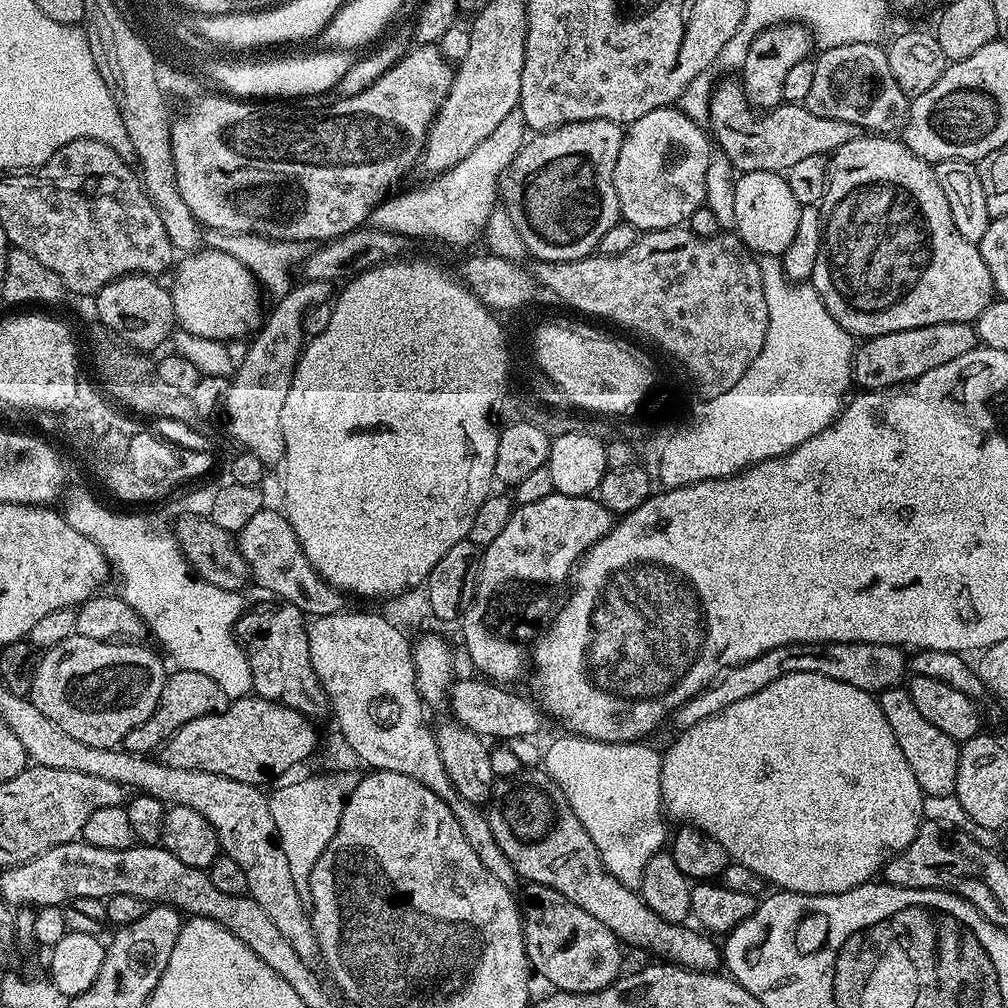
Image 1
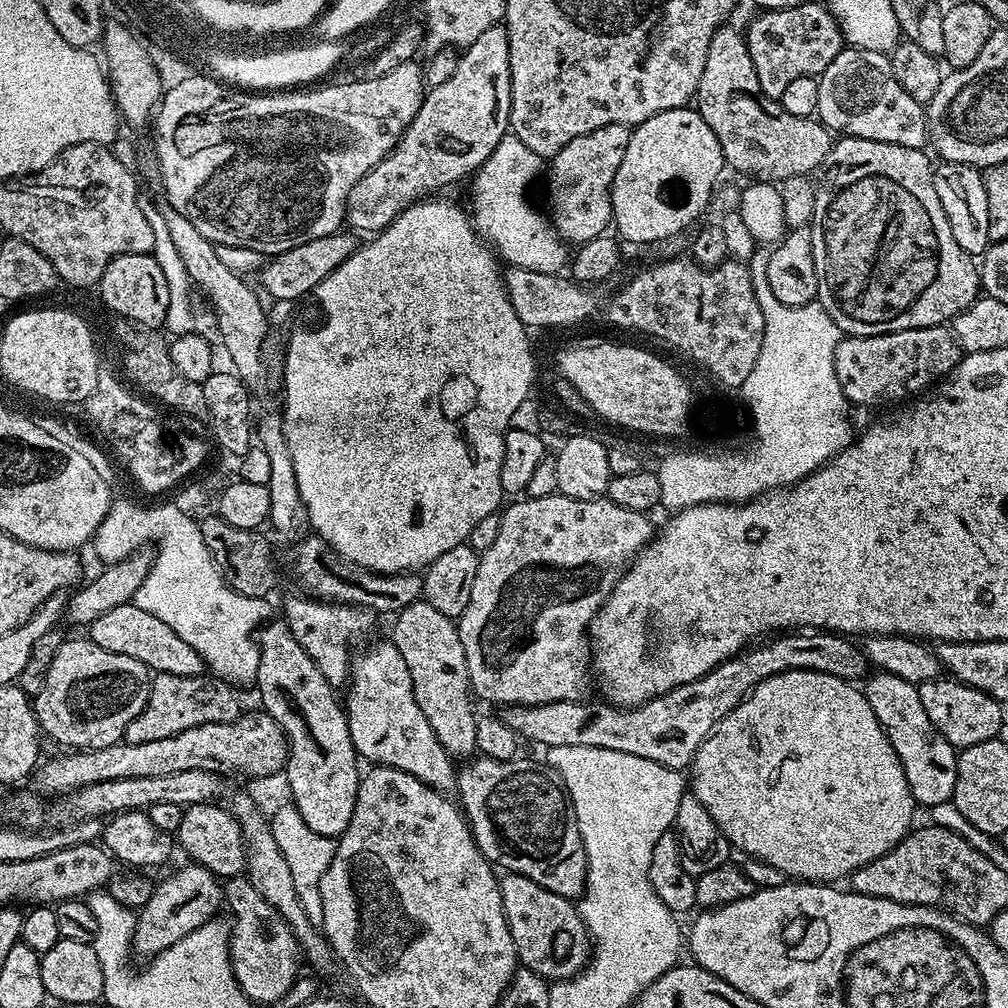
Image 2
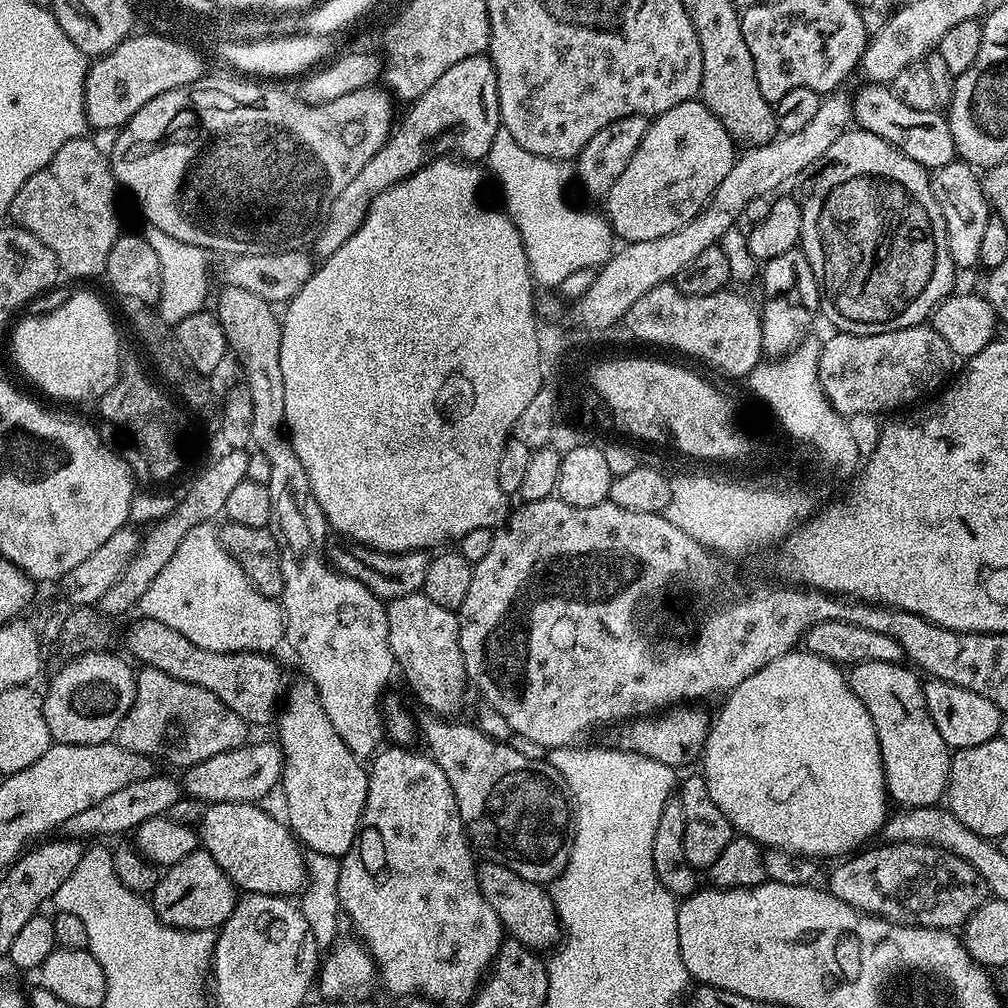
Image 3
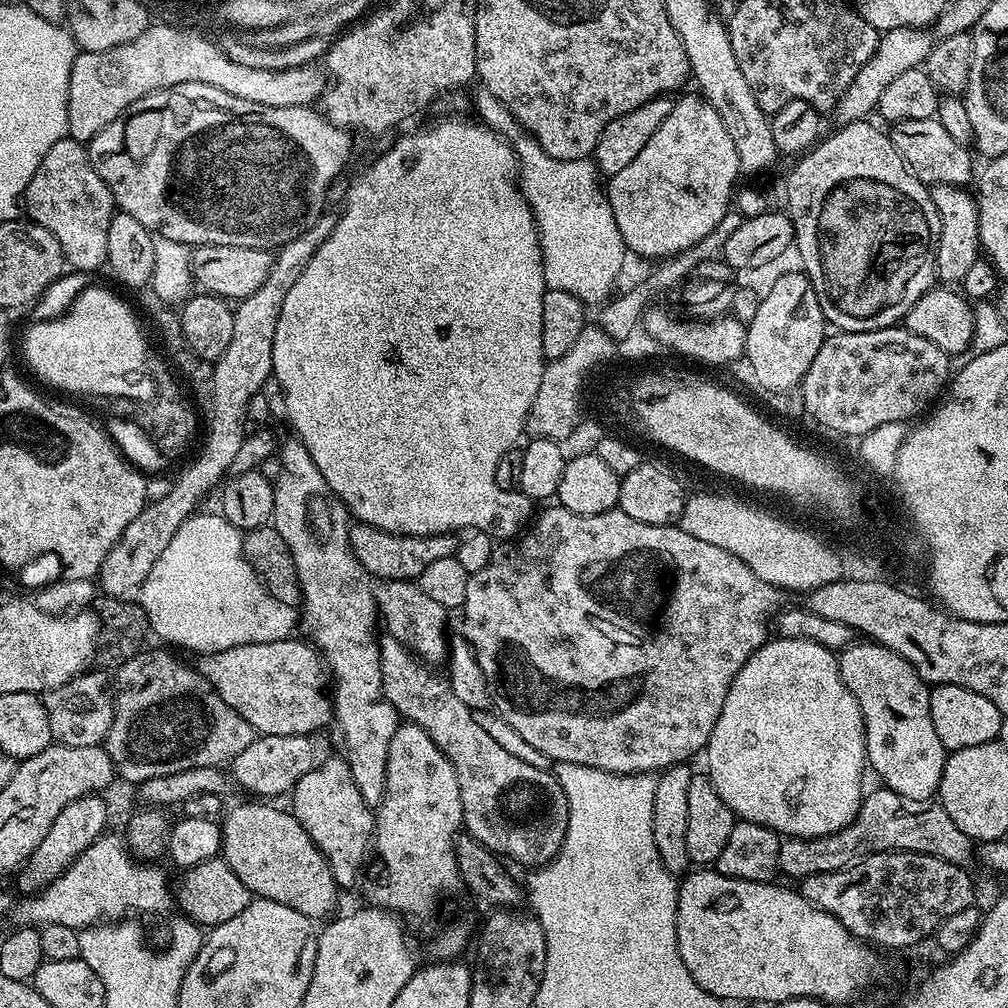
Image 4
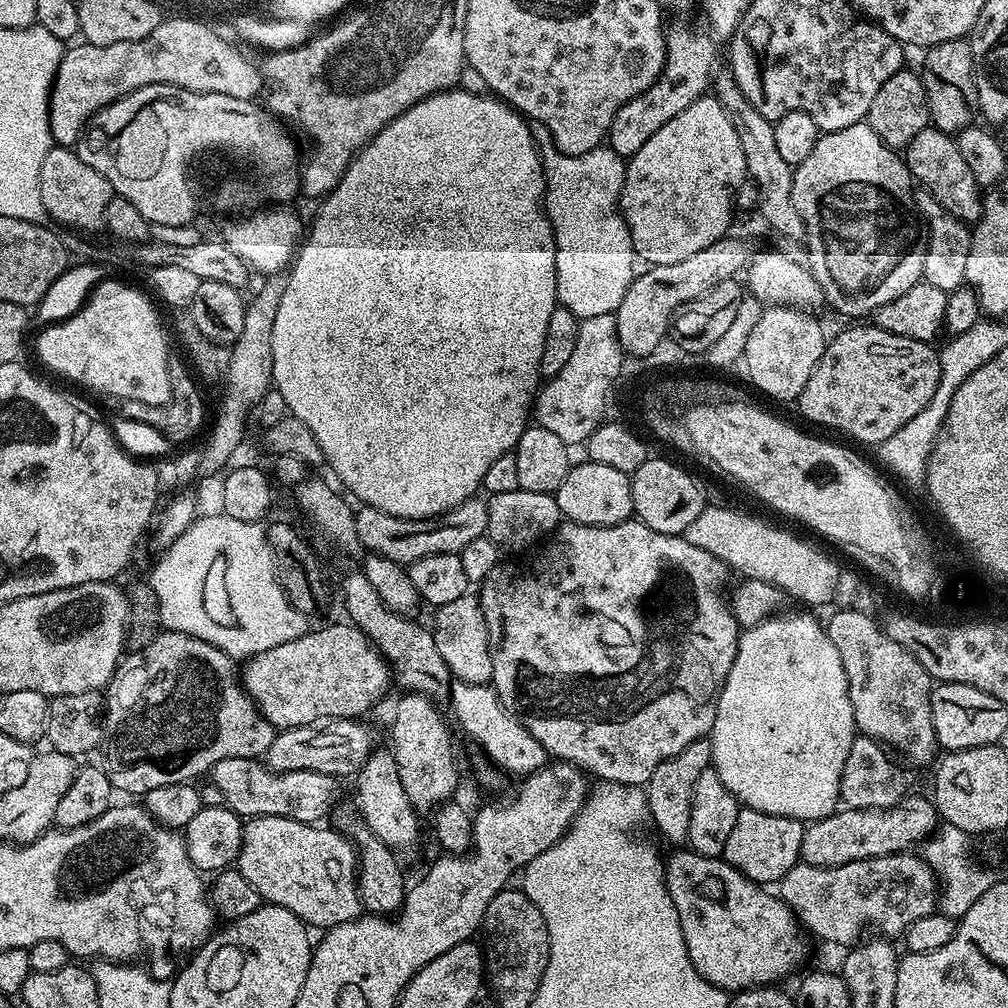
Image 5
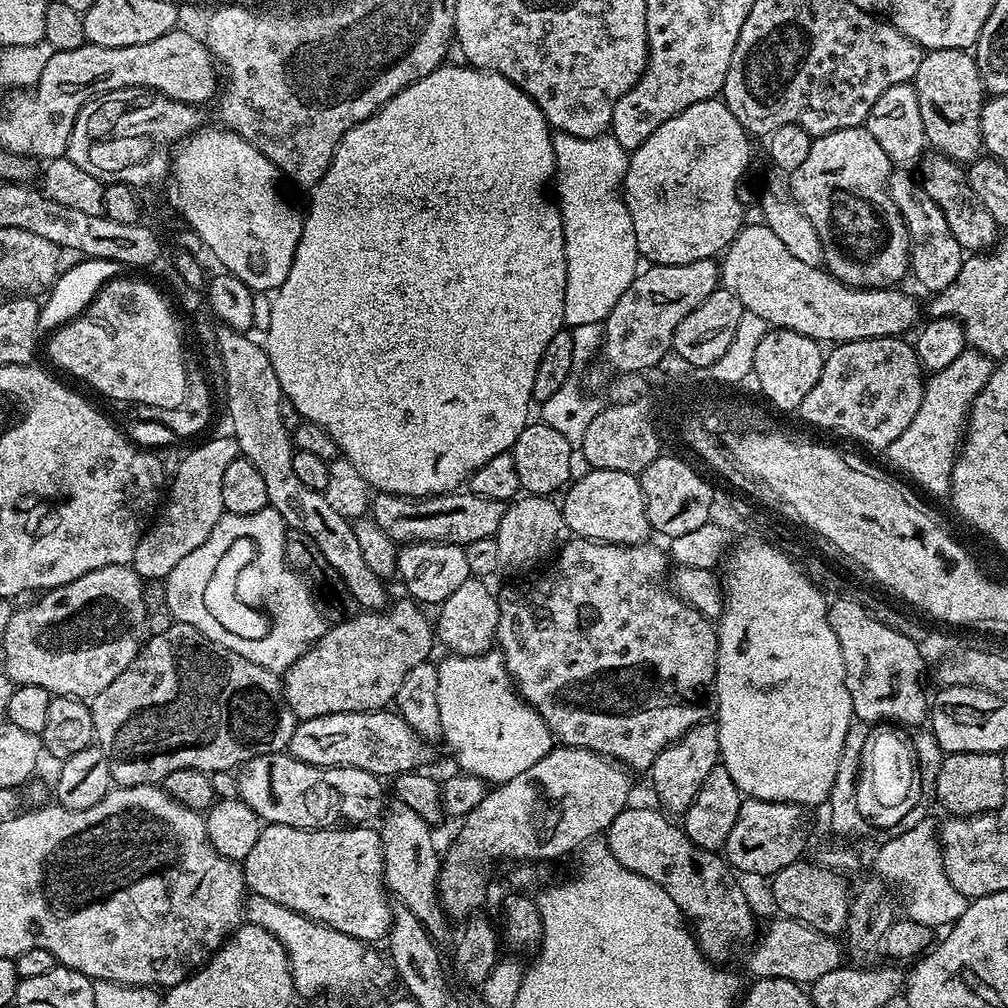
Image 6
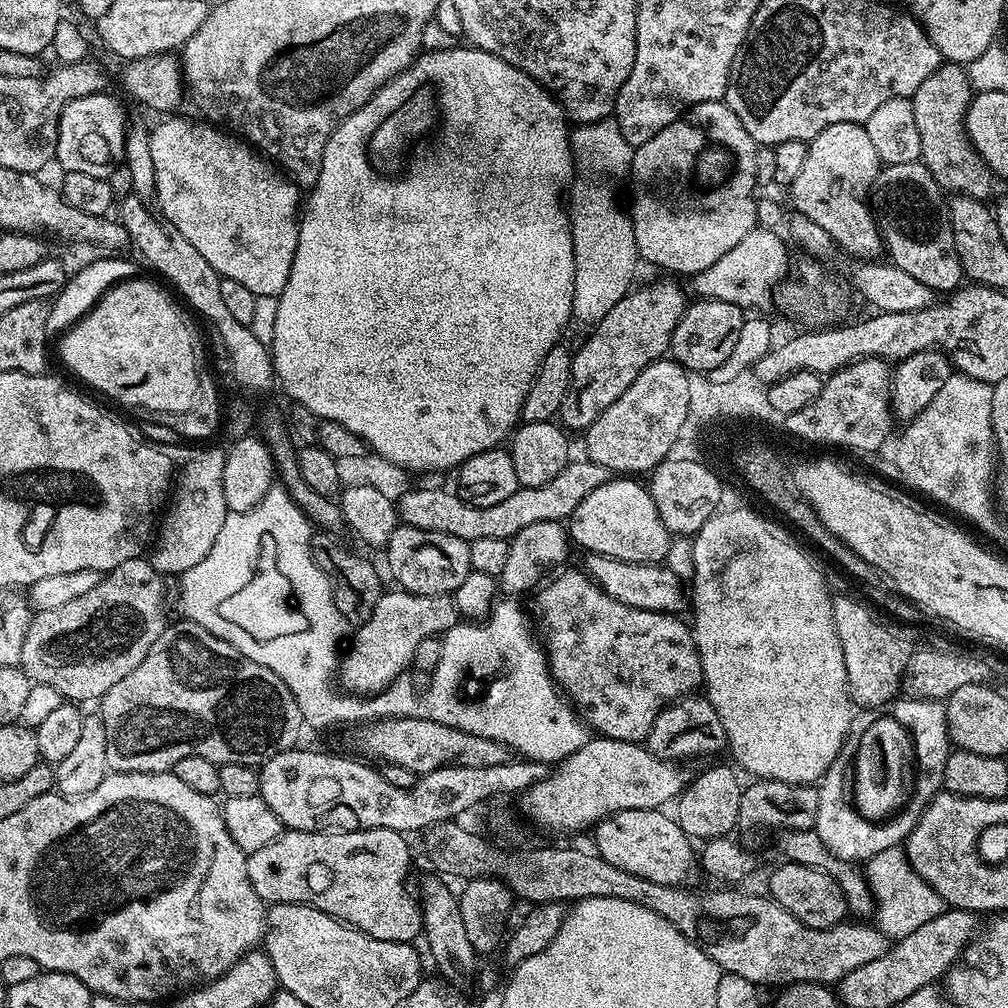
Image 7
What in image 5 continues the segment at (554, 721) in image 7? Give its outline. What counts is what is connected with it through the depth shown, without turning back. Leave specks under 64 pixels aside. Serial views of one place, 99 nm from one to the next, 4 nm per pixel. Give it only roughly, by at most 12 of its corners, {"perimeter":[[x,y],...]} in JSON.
{"perimeter":[[455,681],[459,726],[499,769],[525,776],[545,748],[500,707],[495,691]]}

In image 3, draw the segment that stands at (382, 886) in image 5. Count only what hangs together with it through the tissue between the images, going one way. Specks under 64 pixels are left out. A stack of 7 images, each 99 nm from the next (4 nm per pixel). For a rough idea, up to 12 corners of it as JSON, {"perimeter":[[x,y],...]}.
{"perimeter":[[287,685],[278,718],[286,823],[309,853],[360,835],[369,769],[318,690]]}

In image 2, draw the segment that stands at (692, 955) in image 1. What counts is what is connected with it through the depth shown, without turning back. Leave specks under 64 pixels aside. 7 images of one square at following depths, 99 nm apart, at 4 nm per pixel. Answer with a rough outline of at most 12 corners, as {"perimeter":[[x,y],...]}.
{"perimeter":[[477,755],[456,792],[480,853],[585,895],[588,855],[547,763]]}

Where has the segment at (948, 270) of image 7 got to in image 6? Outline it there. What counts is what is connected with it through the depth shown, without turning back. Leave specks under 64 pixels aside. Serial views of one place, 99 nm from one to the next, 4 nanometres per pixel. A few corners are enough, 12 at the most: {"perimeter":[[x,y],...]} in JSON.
{"perimeter":[[908,170],[888,193],[908,226],[910,272],[946,290],[966,253],[944,212]]}

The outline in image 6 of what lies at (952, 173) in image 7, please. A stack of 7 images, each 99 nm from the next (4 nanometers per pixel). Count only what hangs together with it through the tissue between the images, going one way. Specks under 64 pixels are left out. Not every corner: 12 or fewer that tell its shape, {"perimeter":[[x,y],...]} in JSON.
{"perimeter":[[925,51],[914,83],[927,147],[957,162],[984,147],[975,55]]}

